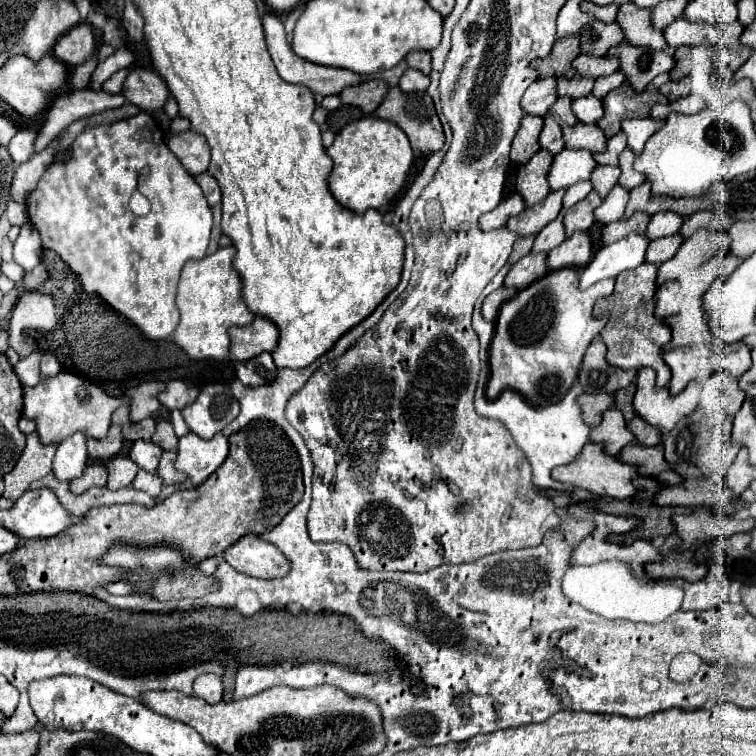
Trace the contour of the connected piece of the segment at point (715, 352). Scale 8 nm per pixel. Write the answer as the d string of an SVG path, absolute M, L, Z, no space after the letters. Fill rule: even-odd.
M718 341L710 343L710 345L702 345L702 347L676 347L668 353L664 353L664 363L672 371L672 381L670 381L668 389L672 395L678 395L690 381L706 381L708 375L714 371L726 371L738 379L742 373L746 373L750 369L750 349L742 343L720 345Z

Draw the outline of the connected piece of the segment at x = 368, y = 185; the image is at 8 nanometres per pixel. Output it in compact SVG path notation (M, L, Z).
M370 115L348 123L336 135L326 153L334 161L328 179L330 191L346 209L356 215L362 215L366 209L380 209L382 205L390 203L402 189L414 157L410 141L398 125Z

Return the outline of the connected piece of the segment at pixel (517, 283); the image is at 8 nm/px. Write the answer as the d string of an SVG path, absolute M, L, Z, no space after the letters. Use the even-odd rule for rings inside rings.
M530 253L510 267L504 279L504 287L516 287L518 291L522 291L530 287L530 283L534 283L536 279L544 277L546 273L548 273L546 253Z

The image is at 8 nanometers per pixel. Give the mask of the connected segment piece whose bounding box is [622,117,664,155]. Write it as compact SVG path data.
M650 117L646 119L626 119L622 121L622 131L628 139L628 147L634 151L634 155L640 155L646 141L656 133L660 127L664 127L664 121L654 121Z

